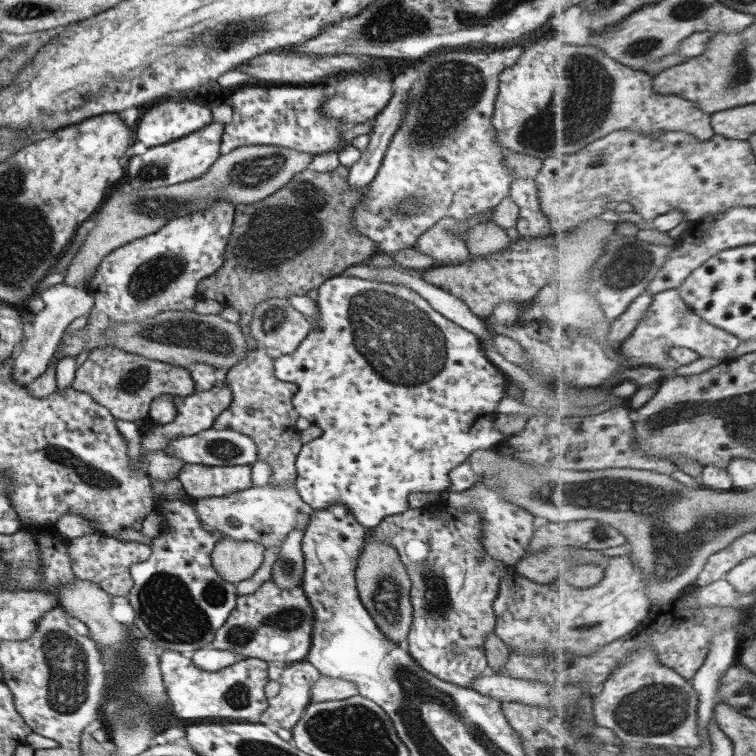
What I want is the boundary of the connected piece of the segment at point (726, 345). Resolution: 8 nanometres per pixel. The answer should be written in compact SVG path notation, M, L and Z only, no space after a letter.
M674 289L656 295L646 318L636 328L636 332L621 344L620 352L627 358L627 364L632 367L651 366L664 369L672 364L673 348L691 348L702 356L719 358L723 361L728 357L733 359L730 352L734 352L742 341L739 336L704 320L682 298L679 290Z

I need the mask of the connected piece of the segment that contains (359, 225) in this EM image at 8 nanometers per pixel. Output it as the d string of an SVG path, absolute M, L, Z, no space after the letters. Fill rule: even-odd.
M514 46L504 50L494 47L489 51L450 52L428 58L420 64L420 68L416 68L418 78L407 92L408 104L403 123L391 138L380 168L365 192L365 199L355 206L353 227L377 242L378 250L394 255L402 249L413 248L419 236L438 220L450 217L468 221L477 214L491 210L509 195L514 178L503 162L510 150L496 143L491 118L499 91L500 73L516 64L524 49L524 46ZM410 198L419 202L419 209L415 213L400 215L397 208Z

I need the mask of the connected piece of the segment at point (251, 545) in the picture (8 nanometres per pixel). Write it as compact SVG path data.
M224 536L210 554L213 567L228 582L237 584L250 578L264 560L265 546L256 541Z

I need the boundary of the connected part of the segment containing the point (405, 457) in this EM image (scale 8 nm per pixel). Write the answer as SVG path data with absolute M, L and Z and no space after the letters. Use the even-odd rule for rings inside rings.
M343 274L326 279L326 282L318 288L317 305L318 316L315 320L318 328L310 334L310 337L300 343L292 354L273 358L276 378L293 383L297 387L297 392L292 397L292 404L299 416L322 429L322 434L317 440L303 444L296 457L295 487L302 500L315 510L324 511L337 500L349 510L349 513L362 527L368 529L378 527L384 518L400 514L410 508L409 494L432 492L437 498L447 495L451 485L449 472L456 466L464 464L475 450L492 449L496 440L502 440L502 436L478 436L478 434L490 434L490 432L486 432L488 426L482 428L482 426L476 426L476 422L480 416L494 416L499 401L507 394L510 382L506 375L487 359L480 338L461 328L458 324L447 320L439 309L434 309L429 305L429 302L426 302L423 294L406 288L406 286L352 278L352 276Z

